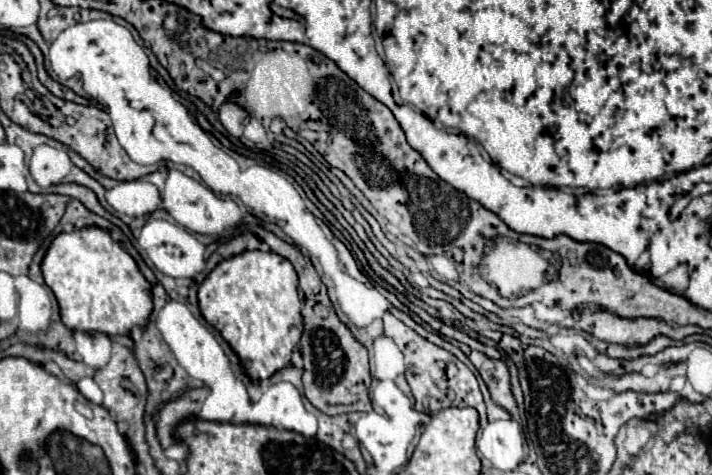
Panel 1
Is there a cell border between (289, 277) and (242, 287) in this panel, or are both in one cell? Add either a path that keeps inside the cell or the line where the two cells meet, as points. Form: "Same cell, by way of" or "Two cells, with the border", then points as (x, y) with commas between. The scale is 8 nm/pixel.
Same cell, by way of (265, 284)

